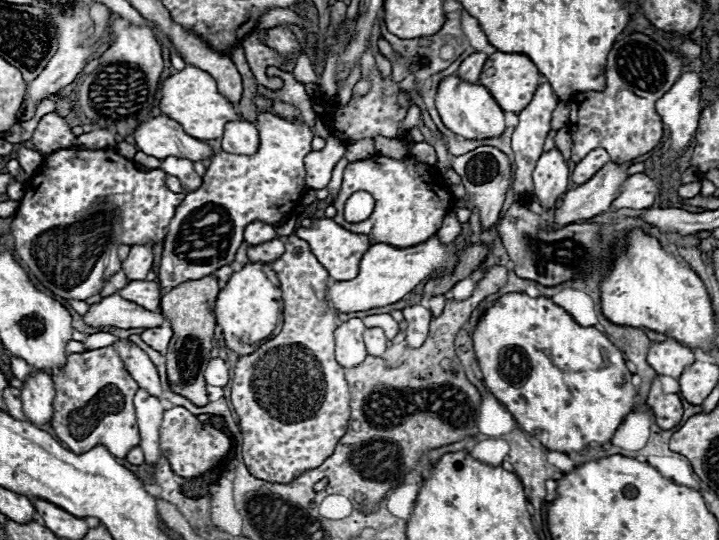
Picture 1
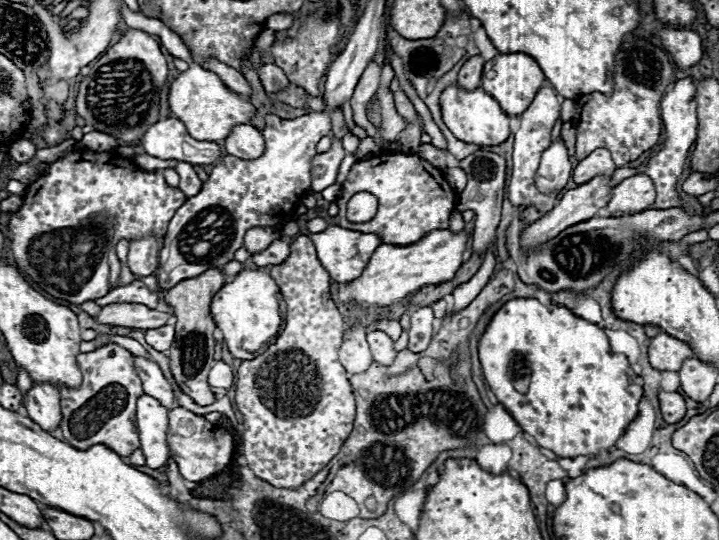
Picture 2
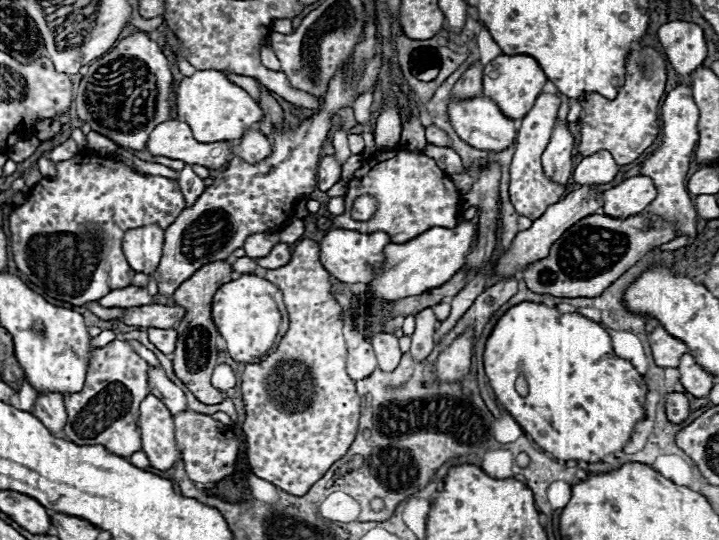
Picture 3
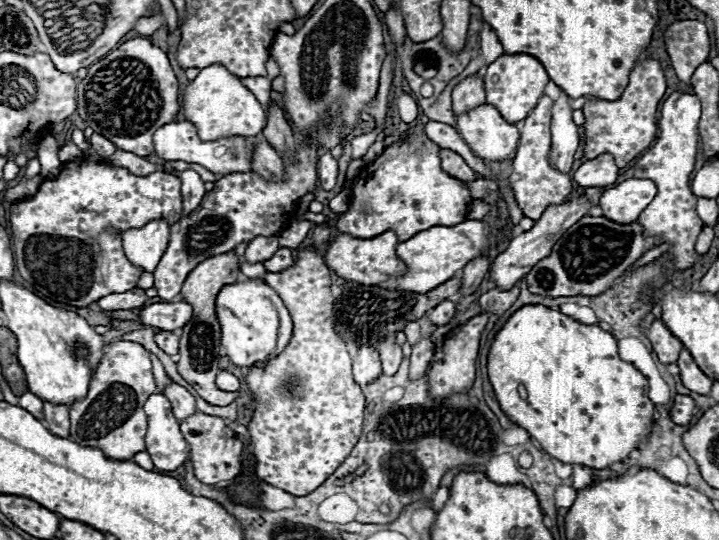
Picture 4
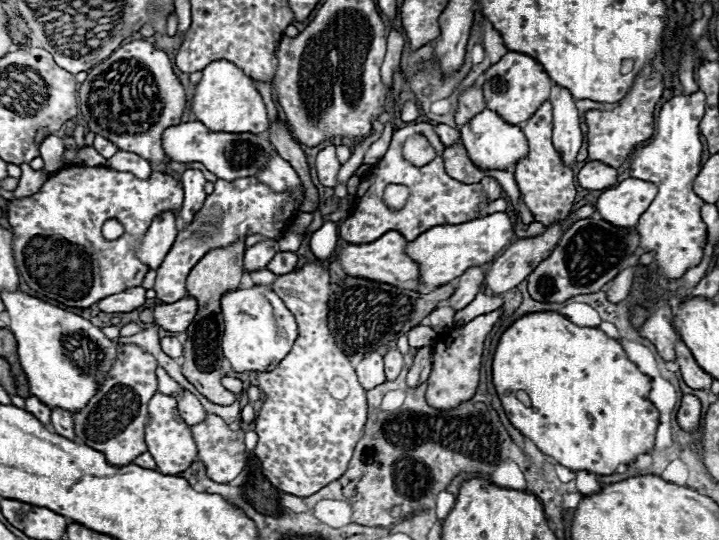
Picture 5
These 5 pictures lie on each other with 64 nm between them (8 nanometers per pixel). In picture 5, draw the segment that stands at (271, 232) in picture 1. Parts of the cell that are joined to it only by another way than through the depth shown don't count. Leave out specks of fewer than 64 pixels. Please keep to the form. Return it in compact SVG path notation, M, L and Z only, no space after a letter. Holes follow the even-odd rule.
M268 240L268 242L262 242L262 244L246 248L244 272L264 270L268 266L268 262L274 258L276 252L278 252L278 242L276 240Z

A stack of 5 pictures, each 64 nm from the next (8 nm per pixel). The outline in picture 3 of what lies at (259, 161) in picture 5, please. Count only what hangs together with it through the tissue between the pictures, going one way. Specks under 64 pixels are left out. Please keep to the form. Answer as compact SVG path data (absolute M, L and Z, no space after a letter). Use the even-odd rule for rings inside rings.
M168 120L156 126L150 134L148 150L154 156L182 160L186 164L200 164L210 170L222 170L236 156L230 142L198 142L186 122Z

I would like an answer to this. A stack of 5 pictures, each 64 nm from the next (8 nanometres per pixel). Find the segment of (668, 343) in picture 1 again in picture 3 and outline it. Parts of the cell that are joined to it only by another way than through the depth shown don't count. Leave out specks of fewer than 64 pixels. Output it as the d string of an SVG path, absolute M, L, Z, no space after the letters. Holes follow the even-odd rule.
M656 326L648 334L648 340L650 340L652 354L654 354L654 362L658 366L662 366L662 368L678 366L680 354L686 354L688 352L688 346L684 342L680 342L678 338L670 336L662 326Z

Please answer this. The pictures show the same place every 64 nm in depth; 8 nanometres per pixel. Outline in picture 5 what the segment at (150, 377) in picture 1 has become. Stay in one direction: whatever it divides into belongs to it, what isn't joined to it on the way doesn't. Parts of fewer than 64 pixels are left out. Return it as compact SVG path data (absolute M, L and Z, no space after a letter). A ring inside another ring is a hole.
M186 392L184 396L176 396L176 398L178 398L180 416L184 418L184 422L188 422L190 426L194 426L194 424L200 424L200 422L206 420L208 412L204 410L204 406L200 404L200 400L194 394Z

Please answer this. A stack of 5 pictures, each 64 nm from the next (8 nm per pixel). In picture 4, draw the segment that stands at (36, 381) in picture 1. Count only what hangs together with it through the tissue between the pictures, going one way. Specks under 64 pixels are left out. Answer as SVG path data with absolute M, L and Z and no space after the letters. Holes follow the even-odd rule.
M44 402L44 420L52 434L62 436L62 438L70 436L70 416L68 416L66 406Z

